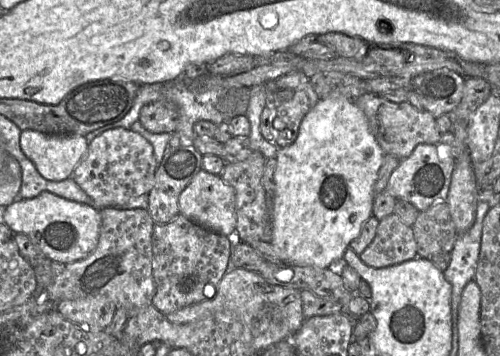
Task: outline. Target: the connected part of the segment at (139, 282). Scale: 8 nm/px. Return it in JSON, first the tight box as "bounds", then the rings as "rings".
{"bounds":[44,207,155,318],"rings":[[[105,207],[100,208],[100,216],[101,216],[101,226],[100,226],[99,240],[95,250],[86,258],[71,263],[52,262],[53,282],[44,291],[46,292],[46,296],[48,297],[48,299],[55,304],[62,300],[76,300],[81,298],[106,296],[115,303],[116,307],[125,308],[128,312],[129,318],[139,313],[143,308],[152,305],[152,299],[154,295],[154,281],[152,273],[152,232],[155,223],[152,220],[148,211],[146,209],[141,208],[123,209],[120,207]]]}

